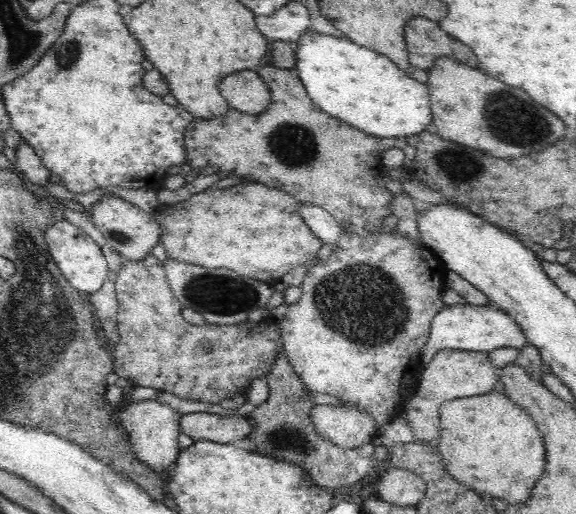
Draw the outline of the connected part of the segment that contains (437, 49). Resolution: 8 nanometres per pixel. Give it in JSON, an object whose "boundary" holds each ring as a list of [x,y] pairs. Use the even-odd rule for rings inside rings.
{"boundary":[[[416,16],[406,22],[404,40],[411,69],[420,68],[428,72],[440,56],[451,56],[468,66],[478,66],[478,58],[470,48],[450,38],[438,22],[428,20],[425,16]]]}

